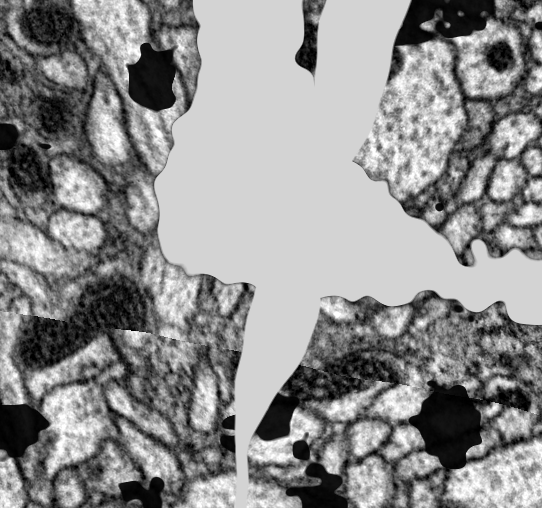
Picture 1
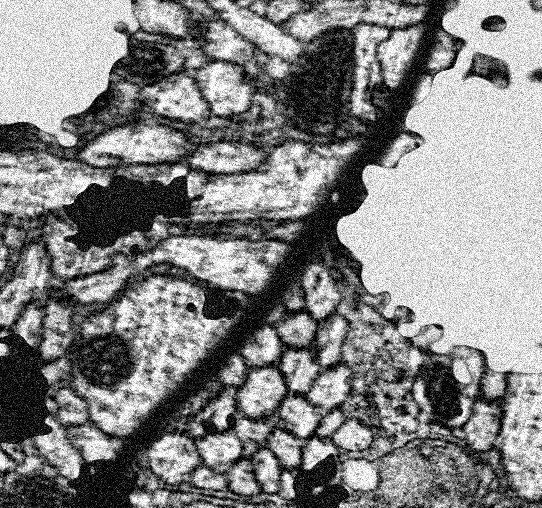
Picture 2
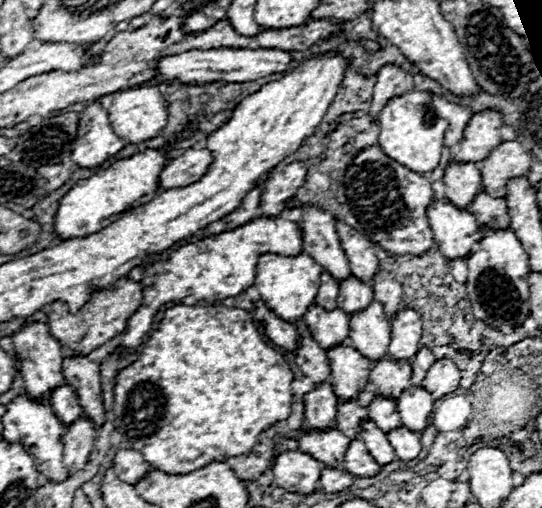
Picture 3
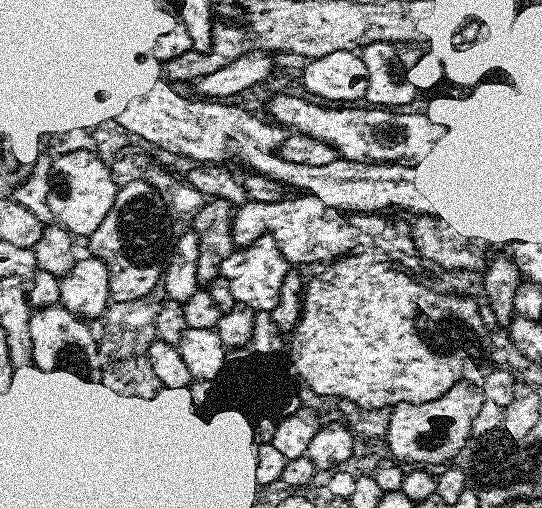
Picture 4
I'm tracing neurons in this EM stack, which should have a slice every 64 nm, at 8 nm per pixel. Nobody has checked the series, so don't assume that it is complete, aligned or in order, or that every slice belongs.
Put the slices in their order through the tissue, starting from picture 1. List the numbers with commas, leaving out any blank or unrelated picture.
1, 2, 3, 4

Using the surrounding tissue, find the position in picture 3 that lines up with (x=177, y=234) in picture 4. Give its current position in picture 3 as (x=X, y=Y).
(x=342, y=209)

